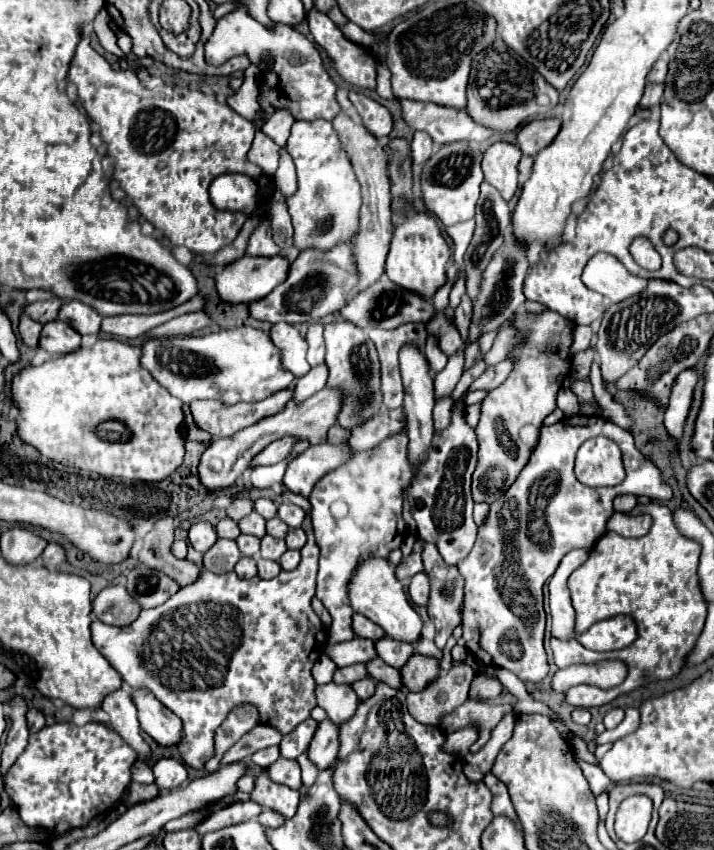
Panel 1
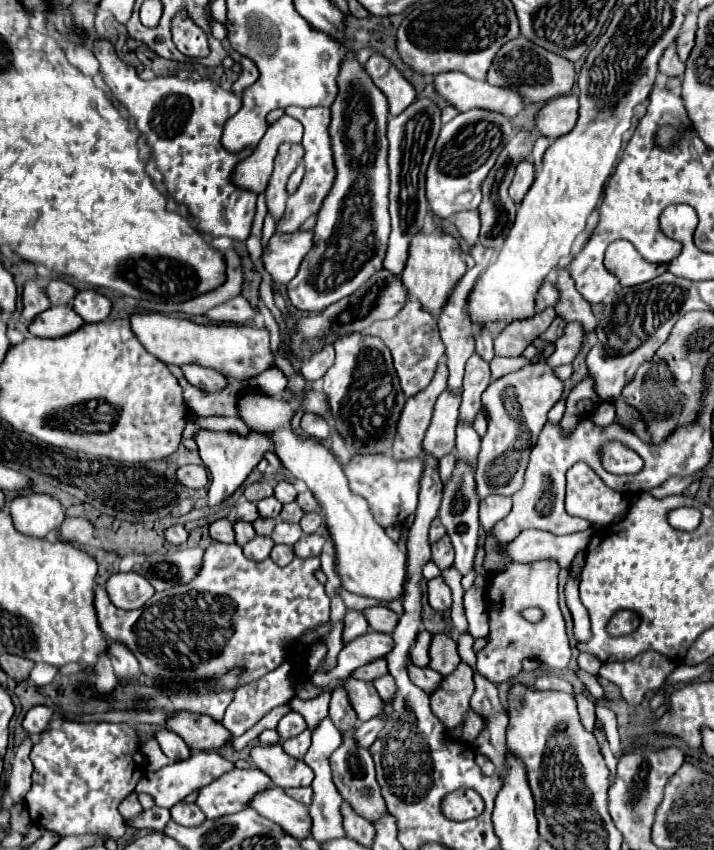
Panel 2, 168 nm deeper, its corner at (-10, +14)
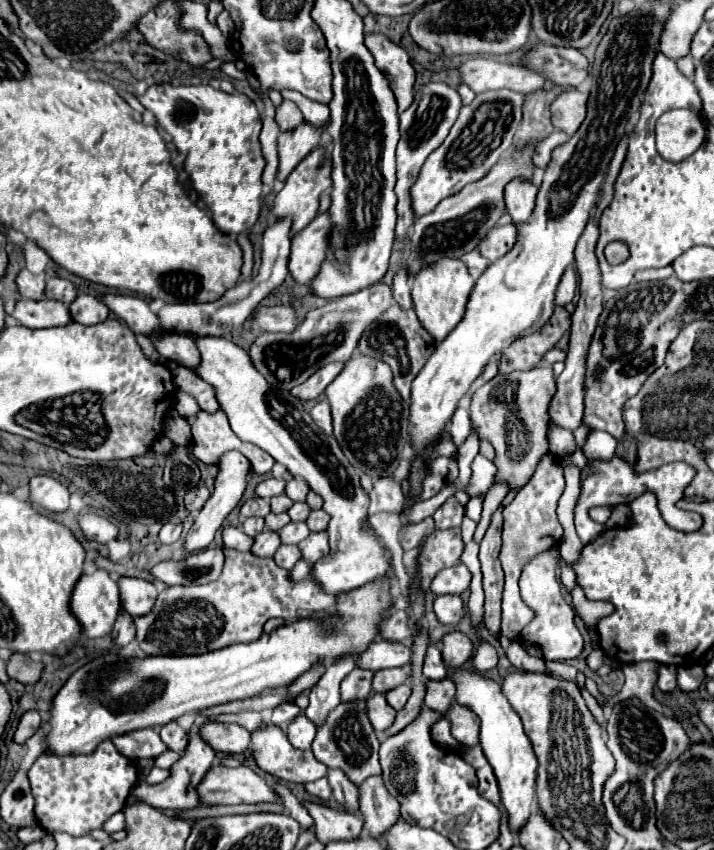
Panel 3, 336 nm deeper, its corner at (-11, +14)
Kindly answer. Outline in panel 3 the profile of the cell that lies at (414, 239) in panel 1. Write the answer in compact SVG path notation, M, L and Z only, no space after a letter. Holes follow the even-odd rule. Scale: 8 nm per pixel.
M444 259L444 261L436 261L436 263L428 263L424 265L424 269L420 269L420 273L416 273L414 281L412 281L412 303L414 303L414 311L422 323L422 327L432 333L432 337L436 337L436 341L442 341L462 319L464 315L464 307L468 301L468 295L474 287L474 279L470 277L466 265L456 259Z

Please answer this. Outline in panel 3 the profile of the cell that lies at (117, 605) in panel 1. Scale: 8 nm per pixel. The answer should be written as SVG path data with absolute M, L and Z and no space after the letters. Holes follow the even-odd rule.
M118 577L118 587L122 607L130 615L146 615L158 595L154 583L138 577Z

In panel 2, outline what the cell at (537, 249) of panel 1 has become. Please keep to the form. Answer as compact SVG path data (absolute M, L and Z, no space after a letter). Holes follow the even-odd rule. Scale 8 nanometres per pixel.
M545 281L543 289L539 291L539 297L537 297L537 311L543 311L545 307L553 307L557 301L559 301L559 291L557 291L555 283Z

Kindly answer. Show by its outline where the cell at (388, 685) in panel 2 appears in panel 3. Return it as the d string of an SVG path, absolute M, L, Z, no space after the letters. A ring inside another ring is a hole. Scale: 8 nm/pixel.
M404 683L404 685L396 687L396 689L390 689L390 691L386 693L386 699L388 699L388 703L390 703L396 711L400 711L400 709L404 707L404 703L408 701L410 693L412 693L412 689Z

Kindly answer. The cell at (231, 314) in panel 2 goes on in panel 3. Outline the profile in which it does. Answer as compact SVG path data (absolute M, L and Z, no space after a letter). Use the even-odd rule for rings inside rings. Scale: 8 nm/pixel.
M258 305L254 309L256 313L256 325L262 327L262 331L270 333L290 333L298 327L298 319L294 317L294 311L290 307L262 307Z

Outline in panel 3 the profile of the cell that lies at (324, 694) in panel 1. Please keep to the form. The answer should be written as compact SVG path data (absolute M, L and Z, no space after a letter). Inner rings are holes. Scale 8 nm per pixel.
M372 693L366 701L368 701L368 719L372 721L372 727L374 727L379 741L382 742L389 737L384 733L384 729L392 725L396 711L388 705L388 701L382 693Z

